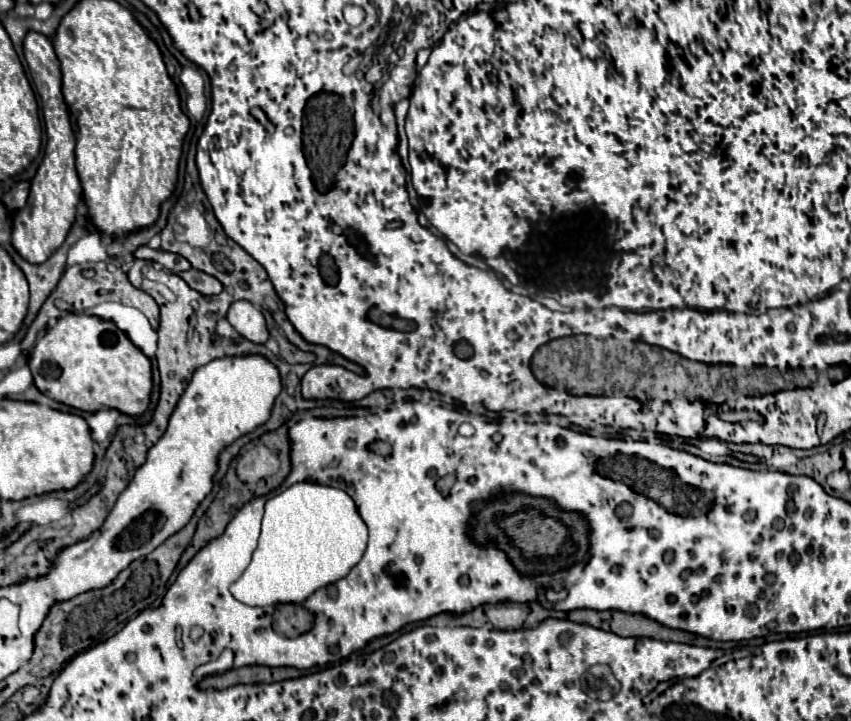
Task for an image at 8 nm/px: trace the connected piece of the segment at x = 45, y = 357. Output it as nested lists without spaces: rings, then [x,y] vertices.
[[[65,314],[57,320],[55,328],[47,330],[35,344],[29,356],[29,368],[35,378],[35,386],[55,402],[63,402],[83,412],[97,412],[115,408],[127,416],[141,416],[151,400],[153,370],[151,360],[121,332],[113,322],[101,320],[97,316],[77,316]]]

